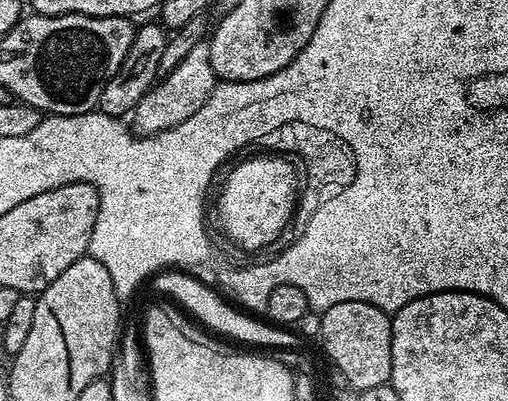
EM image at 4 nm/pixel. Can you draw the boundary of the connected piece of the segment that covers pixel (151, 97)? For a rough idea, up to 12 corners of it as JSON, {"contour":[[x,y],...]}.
{"contour":[[207,41],[153,83],[131,126],[157,135],[210,101]]}

